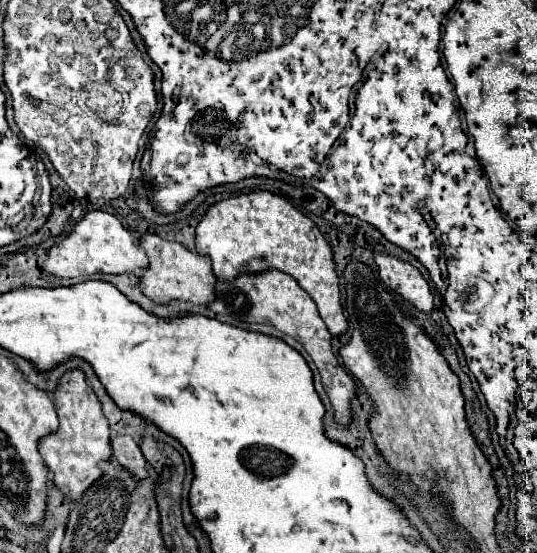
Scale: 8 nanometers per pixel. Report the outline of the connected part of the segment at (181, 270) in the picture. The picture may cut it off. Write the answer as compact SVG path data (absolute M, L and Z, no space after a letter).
M143 233L139 245L149 257L149 267L145 267L139 277L139 287L143 295L159 303L167 303L171 299L185 299L197 305L207 305L215 299L215 275L211 271L211 259L199 253L191 253L181 243L167 241L155 233Z

